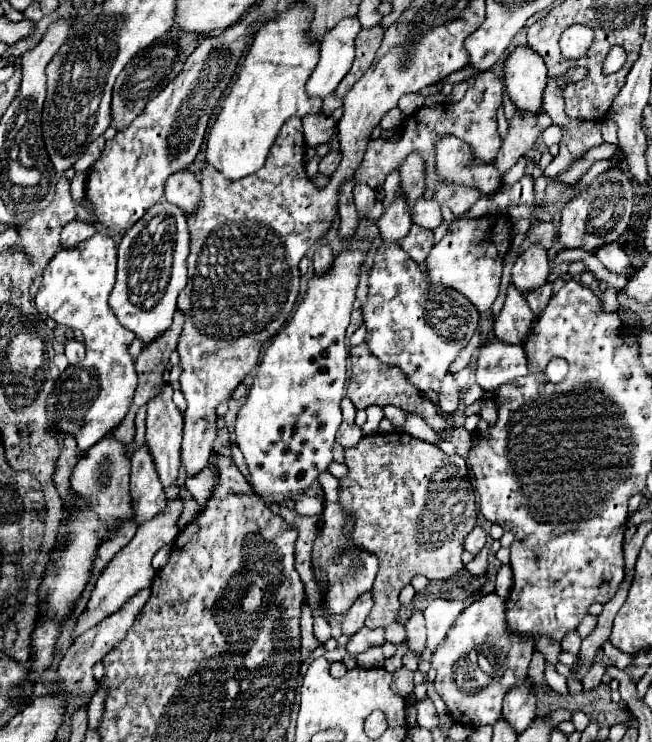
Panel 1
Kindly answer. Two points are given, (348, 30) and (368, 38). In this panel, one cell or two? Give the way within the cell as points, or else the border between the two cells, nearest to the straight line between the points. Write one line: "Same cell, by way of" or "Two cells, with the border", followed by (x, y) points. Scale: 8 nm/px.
Two cells, with the border (335, 92), (339, 83), (353, 66), (356, 57), (355, 41), (362, 28)

